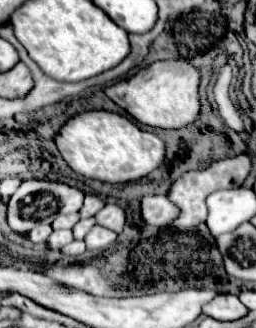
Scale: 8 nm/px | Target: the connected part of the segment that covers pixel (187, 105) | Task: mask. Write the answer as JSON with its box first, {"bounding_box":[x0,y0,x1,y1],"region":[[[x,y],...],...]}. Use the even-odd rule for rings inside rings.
{"bounding_box":[104,60,200,128],"region":[[[186,60],[154,62],[132,78],[108,86],[104,92],[140,124],[154,128],[184,128],[200,114],[200,72]]]}

